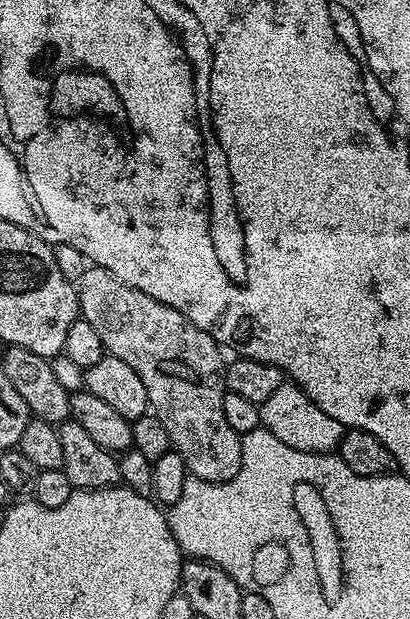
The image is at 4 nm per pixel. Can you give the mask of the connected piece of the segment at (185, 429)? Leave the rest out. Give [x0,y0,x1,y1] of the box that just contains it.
[77,266,243,484]

